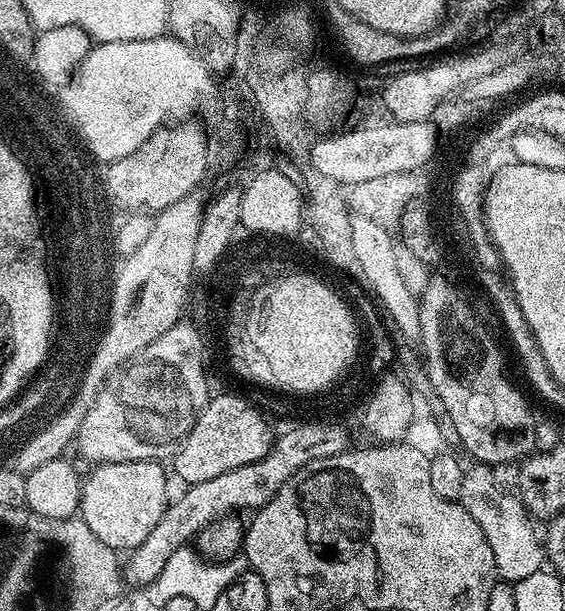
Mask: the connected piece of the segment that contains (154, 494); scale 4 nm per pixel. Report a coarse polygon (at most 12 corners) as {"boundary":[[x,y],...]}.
{"boundary":[[159,461],[98,464],[80,520],[132,551],[169,505]]}

